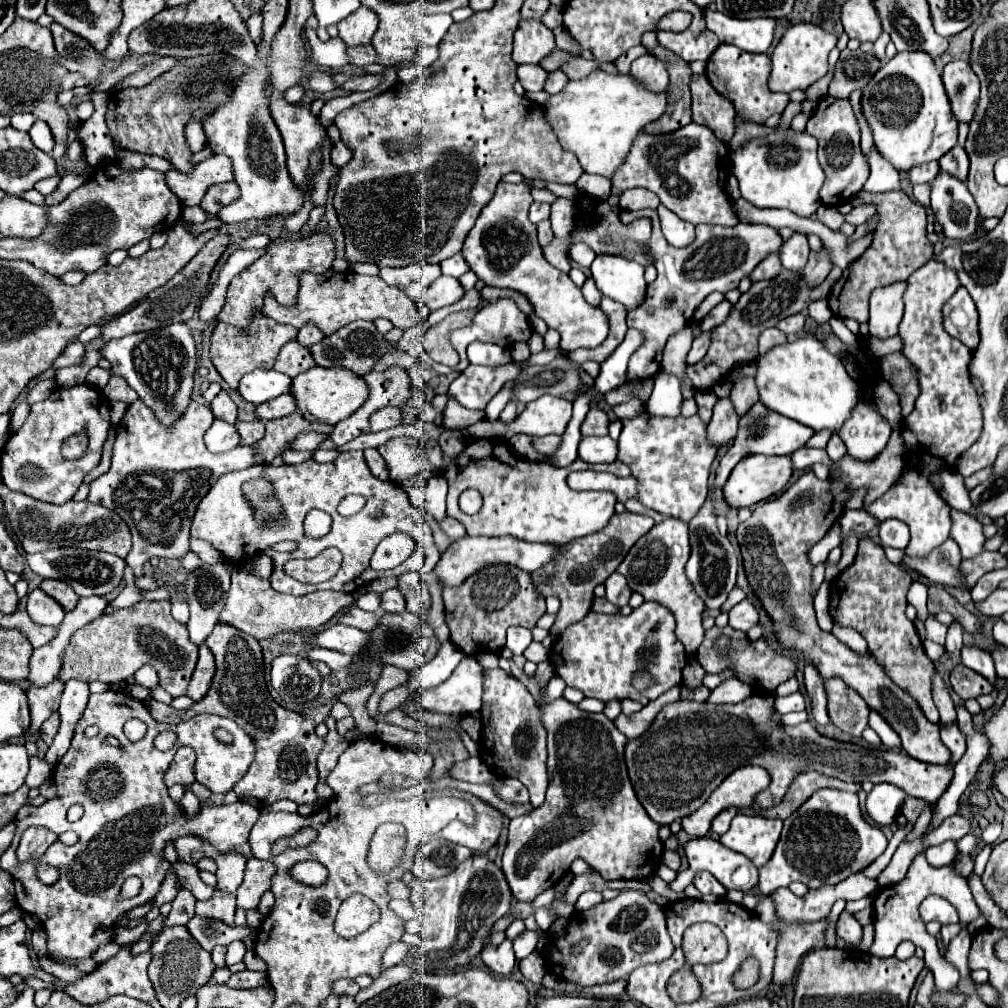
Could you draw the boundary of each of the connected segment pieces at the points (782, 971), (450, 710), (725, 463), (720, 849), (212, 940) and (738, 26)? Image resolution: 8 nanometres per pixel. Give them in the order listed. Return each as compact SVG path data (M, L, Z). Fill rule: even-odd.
M820 920L816 924L790 924L780 928L772 978L774 984L788 986L794 980L804 954L816 948L824 948L824 928L826 920Z
M466 656L446 682L422 692L420 702L426 710L438 714L468 716L480 710L482 684L484 668L474 656Z
M760 400L754 404L754 408L750 408L750 412L746 412L746 416L740 416L740 424L738 424L738 434L734 438L734 444L730 446L730 450L722 456L716 476L728 476L732 472L732 468L738 464L738 460L742 460L744 456L750 454L764 454L764 456L790 456L792 452L796 452L798 448L802 448L808 438L814 434L812 428L798 424L796 420L790 420L778 412L768 410Z
M704 836L692 838L684 844L686 858L690 862L690 870L694 872L710 872L726 890L750 890L758 884L758 868L746 860L746 856L738 852L730 852L720 842ZM738 870L738 880L732 880ZM744 874L744 876L740 876Z
M194 916L186 924L190 936L208 952L212 952L218 944L230 944L234 940L246 940L252 930L248 926L236 926L236 924L220 924L220 920L206 920L202 916Z
M706 8L708 28L720 38L724 44L734 44L744 52L766 52L774 38L776 20L770 18L754 18L754 20L738 20L724 16L720 12L712 12Z

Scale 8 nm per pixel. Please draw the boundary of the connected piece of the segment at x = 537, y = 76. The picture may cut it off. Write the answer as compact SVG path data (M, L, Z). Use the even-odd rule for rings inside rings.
M522 64L518 66L518 80L526 92L540 92L544 88L548 72L542 70L538 64Z

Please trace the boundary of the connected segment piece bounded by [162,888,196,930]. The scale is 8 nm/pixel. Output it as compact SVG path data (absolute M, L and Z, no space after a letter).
M180 888L178 896L176 896L174 902L172 902L172 910L170 910L170 914L164 918L162 930L170 928L170 926L186 924L186 922L190 920L190 916L194 916L194 904L196 904L196 898L194 898L188 890Z

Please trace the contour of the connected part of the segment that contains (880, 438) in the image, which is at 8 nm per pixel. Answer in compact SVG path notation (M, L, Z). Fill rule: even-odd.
M864 398L856 408L850 420L842 426L838 436L844 440L848 454L858 462L868 462L882 452L890 438L890 426L884 424L884 418L878 410Z

